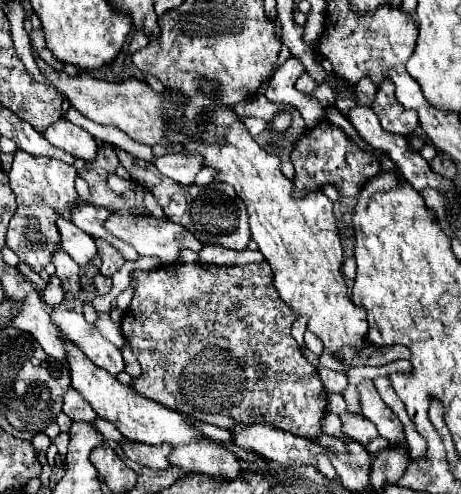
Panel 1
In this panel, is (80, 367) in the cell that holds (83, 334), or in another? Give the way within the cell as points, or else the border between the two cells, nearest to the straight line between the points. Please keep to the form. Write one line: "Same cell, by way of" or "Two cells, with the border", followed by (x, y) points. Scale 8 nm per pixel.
Two cells, with the border (64, 333), (71, 341), (75, 342), (75, 345), (79, 346), (79, 349), (83, 350), (88, 360), (91, 360), (100, 368)

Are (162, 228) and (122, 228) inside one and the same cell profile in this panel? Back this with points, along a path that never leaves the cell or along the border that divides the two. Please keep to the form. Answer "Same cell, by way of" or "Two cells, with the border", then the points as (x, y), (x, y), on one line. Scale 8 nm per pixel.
Same cell, by way of (144, 234)

